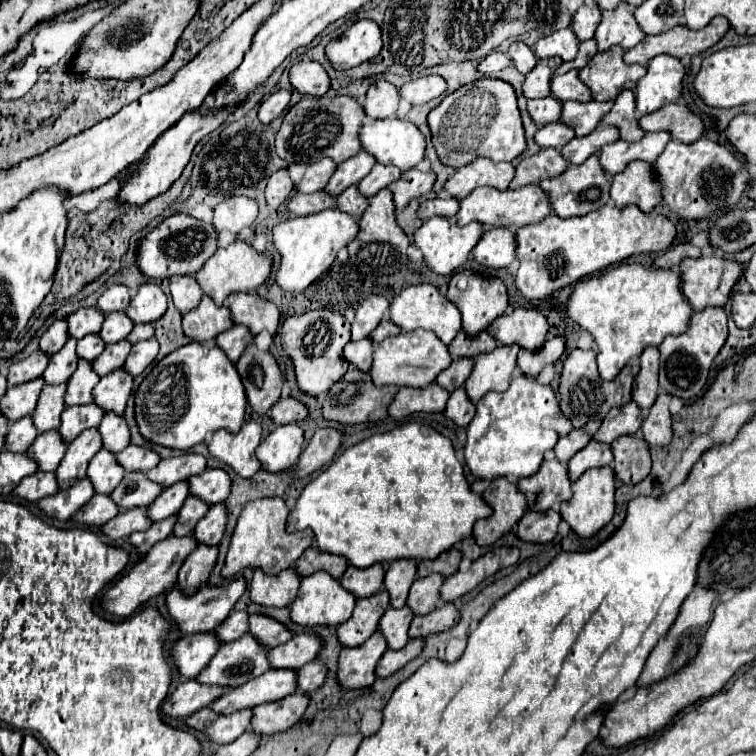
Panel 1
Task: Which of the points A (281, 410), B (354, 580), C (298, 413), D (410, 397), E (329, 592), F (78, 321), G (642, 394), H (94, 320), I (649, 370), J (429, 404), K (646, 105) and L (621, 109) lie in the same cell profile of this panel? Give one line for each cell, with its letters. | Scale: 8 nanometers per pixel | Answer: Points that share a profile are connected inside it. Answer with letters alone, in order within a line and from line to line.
A C
B
D J
E
F H
G I
K
L

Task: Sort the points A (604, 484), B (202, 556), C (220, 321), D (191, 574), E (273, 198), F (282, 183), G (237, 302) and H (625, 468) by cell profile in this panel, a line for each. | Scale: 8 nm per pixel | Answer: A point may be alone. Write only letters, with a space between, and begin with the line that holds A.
A
B D
C
E F
G
H

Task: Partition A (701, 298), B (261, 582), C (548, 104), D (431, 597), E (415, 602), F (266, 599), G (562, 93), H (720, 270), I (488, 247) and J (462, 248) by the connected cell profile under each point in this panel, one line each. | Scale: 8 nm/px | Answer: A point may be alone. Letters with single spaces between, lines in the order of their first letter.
A H
B F
C
D E
G
I
J

